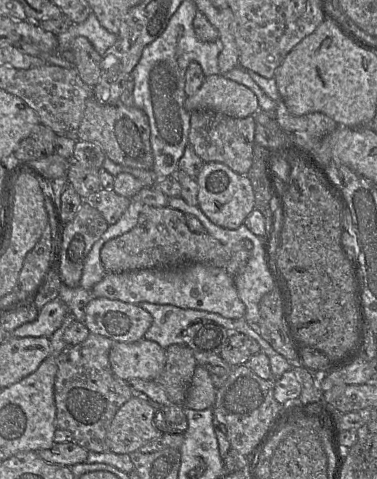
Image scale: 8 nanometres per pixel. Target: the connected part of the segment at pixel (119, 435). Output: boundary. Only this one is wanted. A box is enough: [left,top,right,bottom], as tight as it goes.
[107,397,163,454]

